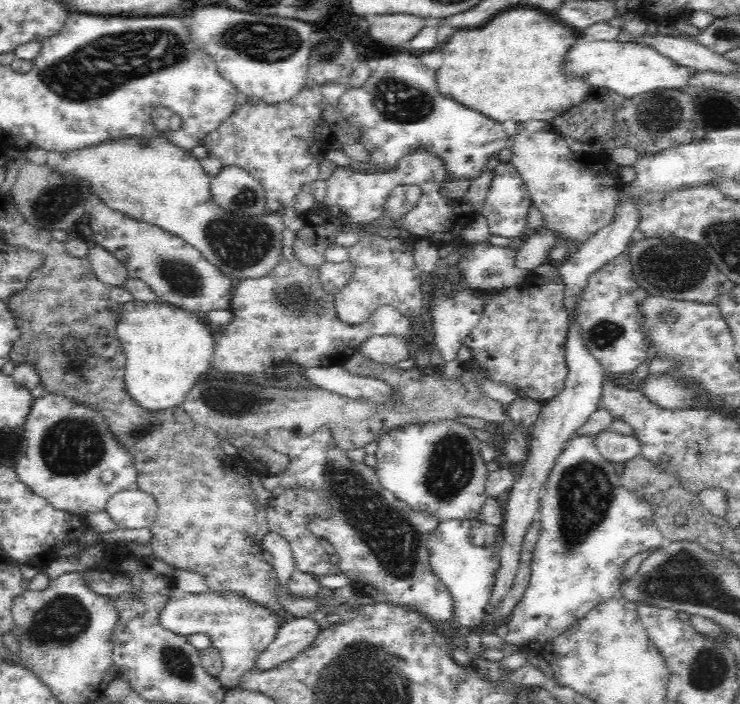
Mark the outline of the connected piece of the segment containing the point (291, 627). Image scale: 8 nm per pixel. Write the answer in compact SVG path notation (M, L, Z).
M309 617L288 620L278 630L276 640L258 656L254 667L266 670L296 656L302 649L310 646L321 630L322 626Z

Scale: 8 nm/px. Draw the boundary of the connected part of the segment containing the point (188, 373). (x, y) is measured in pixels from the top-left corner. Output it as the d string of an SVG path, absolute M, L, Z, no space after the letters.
M130 300L122 307L116 330L125 357L126 391L140 407L146 409L158 410L180 405L184 395L194 388L200 374L208 370L212 361L216 338L210 326L202 322L195 313L170 303Z

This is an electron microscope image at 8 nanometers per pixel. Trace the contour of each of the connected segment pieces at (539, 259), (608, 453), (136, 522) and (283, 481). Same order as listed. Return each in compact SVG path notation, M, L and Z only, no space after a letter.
M546 228L525 237L526 243L517 251L515 257L516 268L530 271L544 264L546 253L552 248L557 238L560 236Z
M609 428L595 434L594 446L604 460L618 467L638 456L641 448L634 435L621 434Z
M133 487L110 498L105 510L114 524L128 530L150 528L156 520L157 504L152 495Z
M324 425L318 427L308 436L294 438L284 432L276 432L267 439L276 452L283 453L288 459L287 465L275 475L278 486L282 490L303 488L306 491L322 493L326 496L328 512L322 518L320 514L306 515L305 527L315 536L328 538L338 556L337 566L351 580L357 593L368 594L374 603L394 603L411 607L423 613L430 620L450 621L452 619L453 602L444 583L432 572L429 563L428 538L436 530L439 520L433 516L412 510L400 501L394 492L386 490L376 468L364 461L353 461L349 450L341 449L334 441L330 429Z

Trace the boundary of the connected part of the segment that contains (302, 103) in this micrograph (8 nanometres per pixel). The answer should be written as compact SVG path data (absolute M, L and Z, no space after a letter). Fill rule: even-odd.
M306 78L306 86L292 100L280 104L264 104L254 101L236 108L234 112L203 140L210 157L221 160L224 167L240 167L262 185L267 213L277 213L283 206L292 206L299 192L308 191L318 178L318 163L315 156L320 154L320 134L325 124L322 119L322 85Z

